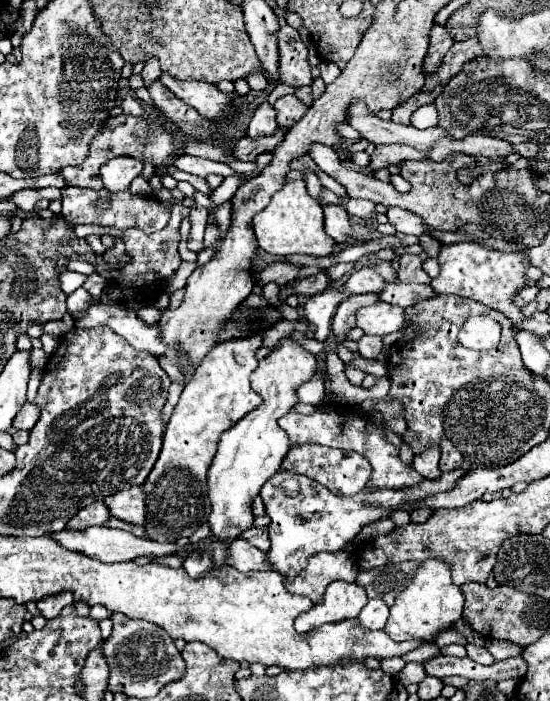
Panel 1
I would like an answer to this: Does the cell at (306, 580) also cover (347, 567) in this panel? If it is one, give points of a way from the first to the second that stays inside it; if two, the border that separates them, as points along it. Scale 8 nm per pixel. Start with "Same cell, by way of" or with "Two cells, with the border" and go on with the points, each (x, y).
Same cell, by way of (314, 579)

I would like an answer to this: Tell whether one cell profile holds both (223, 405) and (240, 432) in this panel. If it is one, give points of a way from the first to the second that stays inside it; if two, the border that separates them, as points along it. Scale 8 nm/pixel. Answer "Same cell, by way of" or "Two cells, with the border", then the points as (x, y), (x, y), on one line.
Two cells, with the border (217, 447), (221, 435), (226, 430), (232, 428), (246, 414), (258, 408)

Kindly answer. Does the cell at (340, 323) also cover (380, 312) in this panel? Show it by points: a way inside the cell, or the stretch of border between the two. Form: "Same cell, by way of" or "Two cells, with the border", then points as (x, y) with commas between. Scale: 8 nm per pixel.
Two cells, with the border (356, 326), (356, 312), (360, 308), (363, 308), (364, 306), (371, 306), (372, 304), (375, 304), (379, 301)

